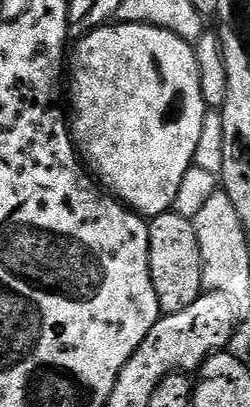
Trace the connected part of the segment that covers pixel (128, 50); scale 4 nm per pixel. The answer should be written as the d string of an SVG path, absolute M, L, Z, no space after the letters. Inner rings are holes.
M114 22L112 25L101 26L97 30L90 31L80 36L82 39L78 41L77 48L76 43L71 51L71 62L67 67L67 103L71 108L71 134L74 144L79 152L80 158L83 160L84 166L88 168L90 172L95 176L96 182L100 184L102 188L105 187L112 198L122 202L126 207L137 212L142 217L152 217L155 215L161 215L164 211L172 211L173 202L175 201L175 193L179 193L179 184L183 182L183 173L187 173L187 169L193 166L193 158L195 157L195 149L199 145L199 136L203 129L203 121L205 120L205 112L207 110L205 105L205 98L201 92L201 82L199 81L199 65L197 64L197 53L194 44L183 41L175 33L171 33L167 29L159 29L158 27L152 27L151 25L143 25L142 23L119 23Z

